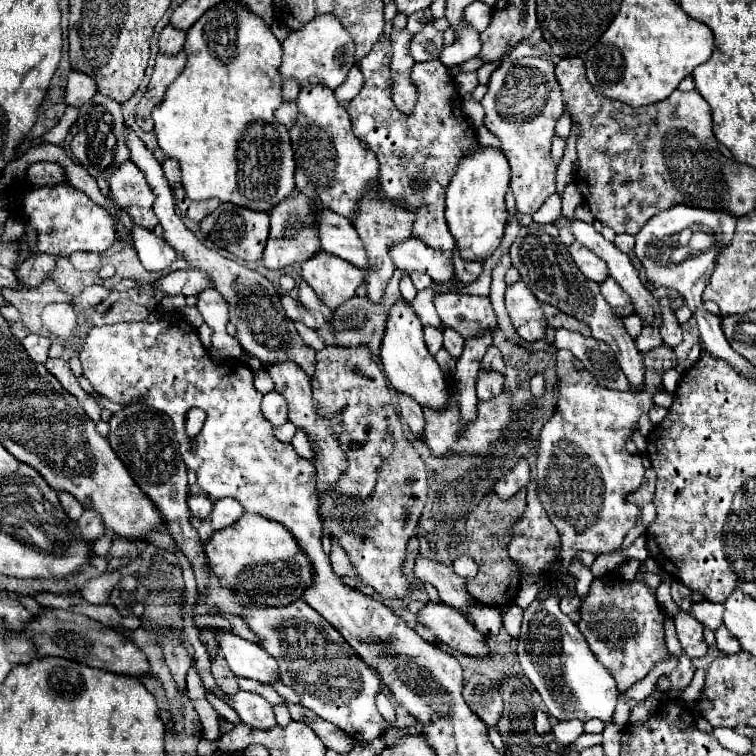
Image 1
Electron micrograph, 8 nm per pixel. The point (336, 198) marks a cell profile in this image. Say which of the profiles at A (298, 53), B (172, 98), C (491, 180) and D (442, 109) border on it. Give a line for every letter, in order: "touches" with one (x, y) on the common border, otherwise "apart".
A: touches (327, 86)
B: touches (293, 156)
C: apart
D: touches (364, 143)

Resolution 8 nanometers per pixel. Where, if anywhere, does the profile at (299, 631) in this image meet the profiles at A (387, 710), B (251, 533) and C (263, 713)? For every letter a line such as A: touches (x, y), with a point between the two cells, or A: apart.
A: touches (378, 708)
B: touches (279, 605)
C: apart

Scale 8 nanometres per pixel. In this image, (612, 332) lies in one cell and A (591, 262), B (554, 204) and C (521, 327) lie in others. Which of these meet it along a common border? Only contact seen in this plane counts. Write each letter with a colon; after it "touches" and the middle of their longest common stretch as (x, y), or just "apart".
A: touches (579, 268)
B: touches (543, 223)
C: touches (531, 291)

